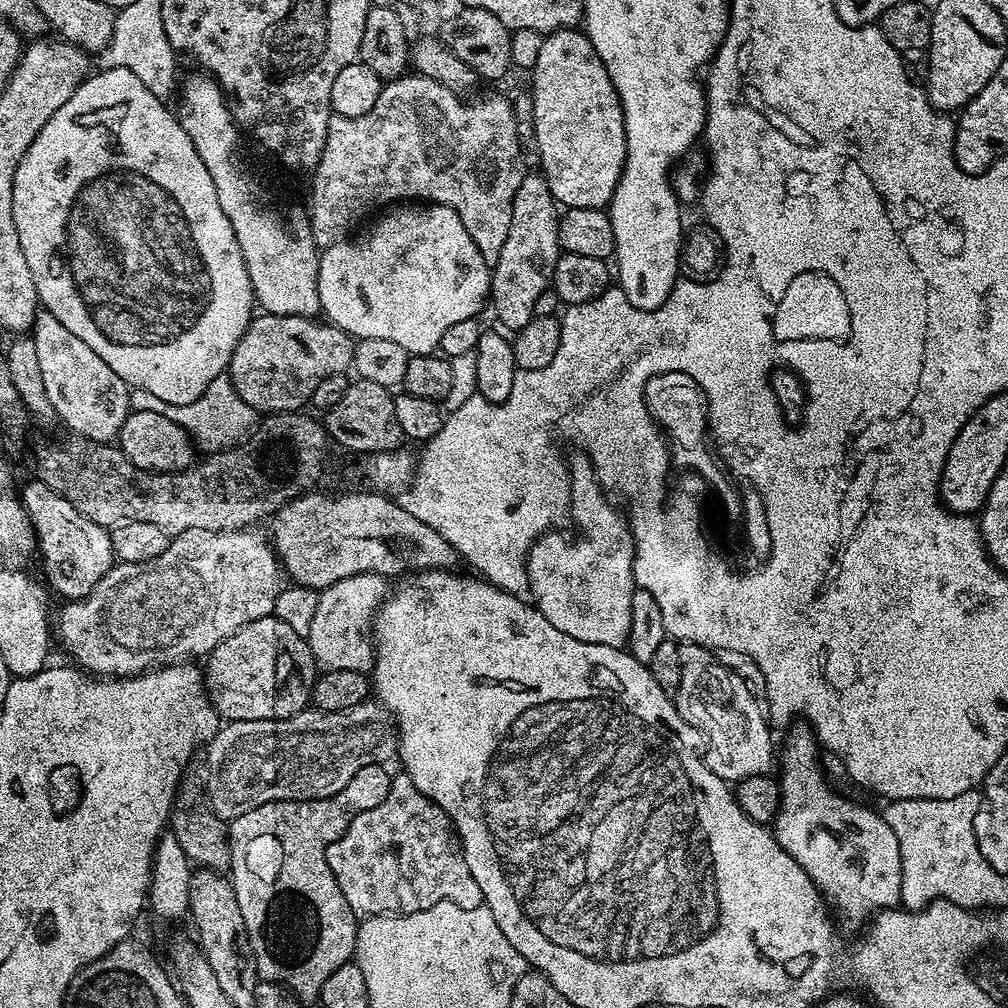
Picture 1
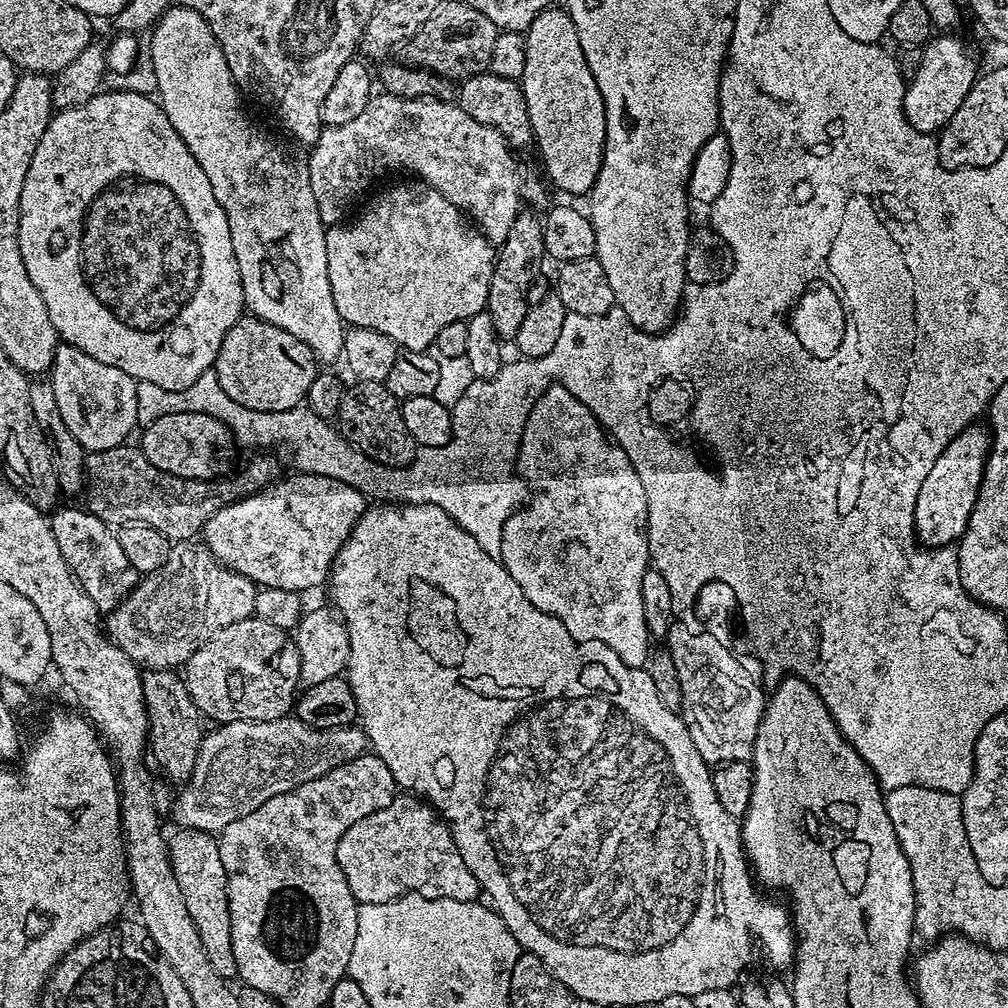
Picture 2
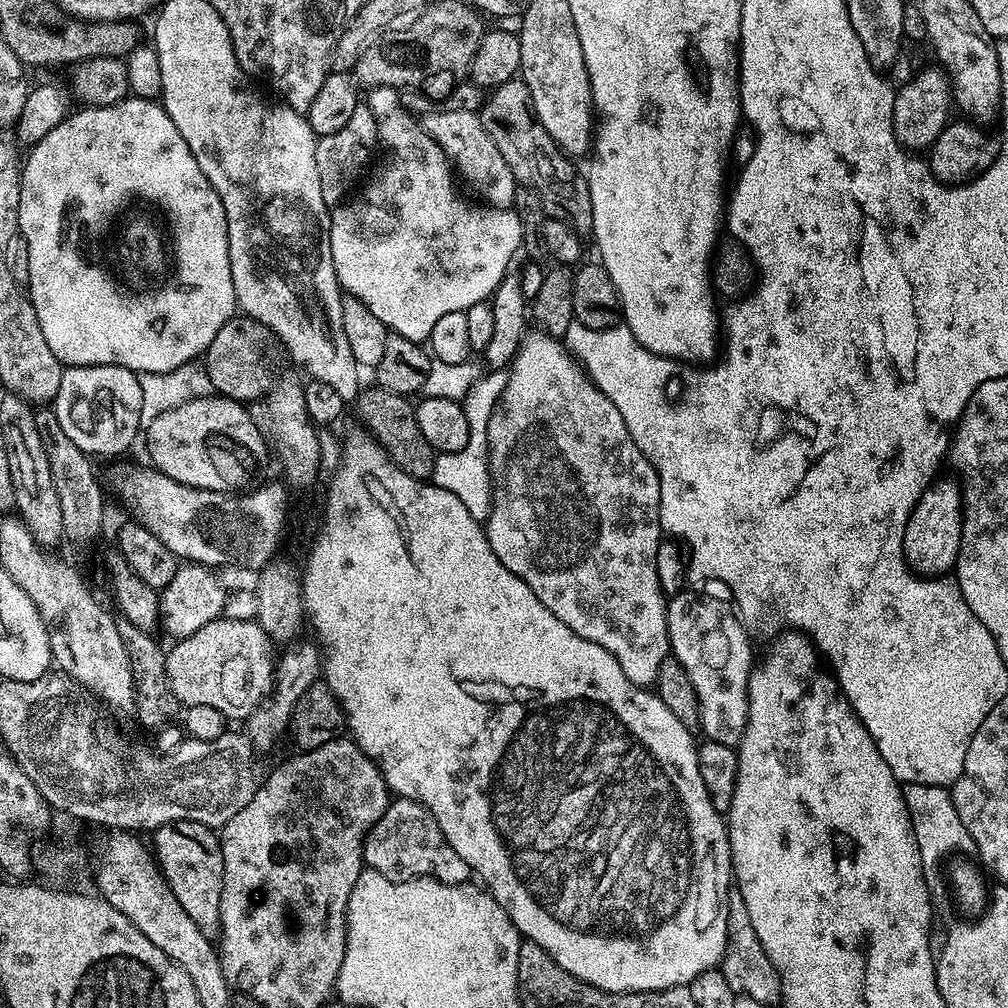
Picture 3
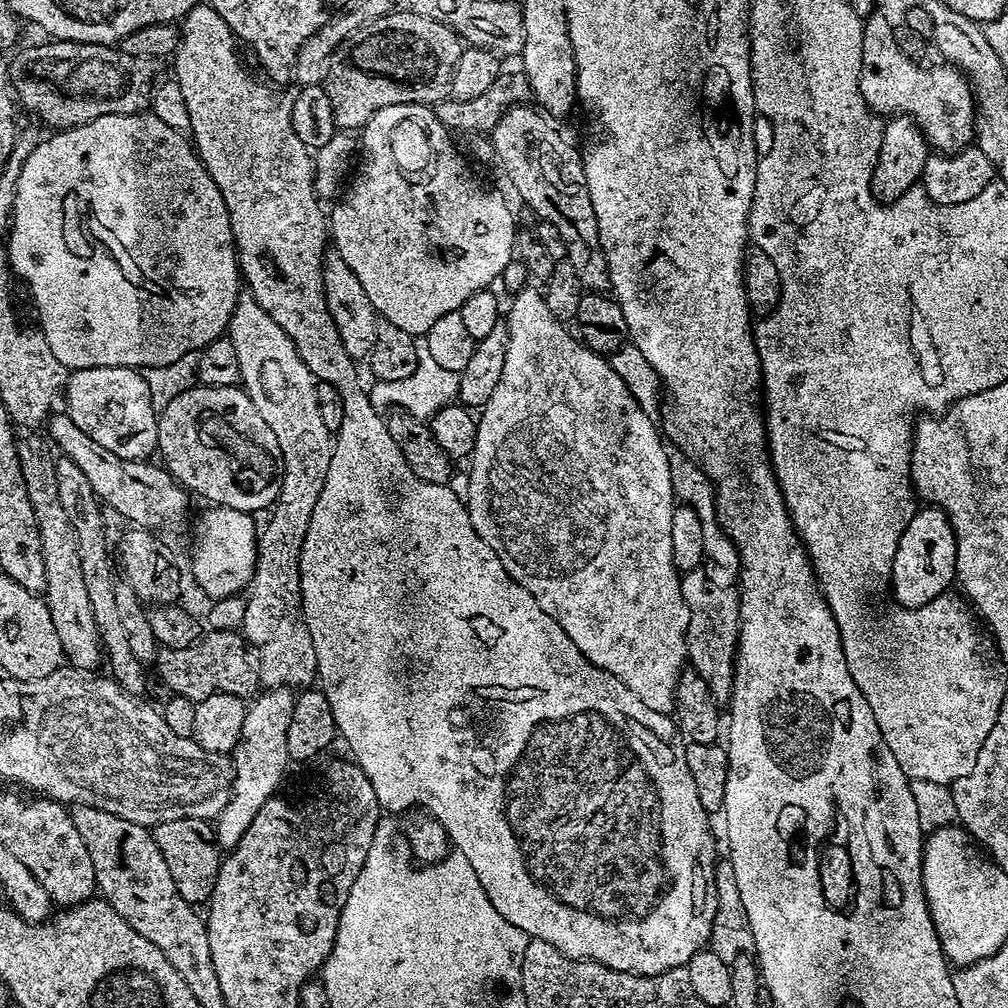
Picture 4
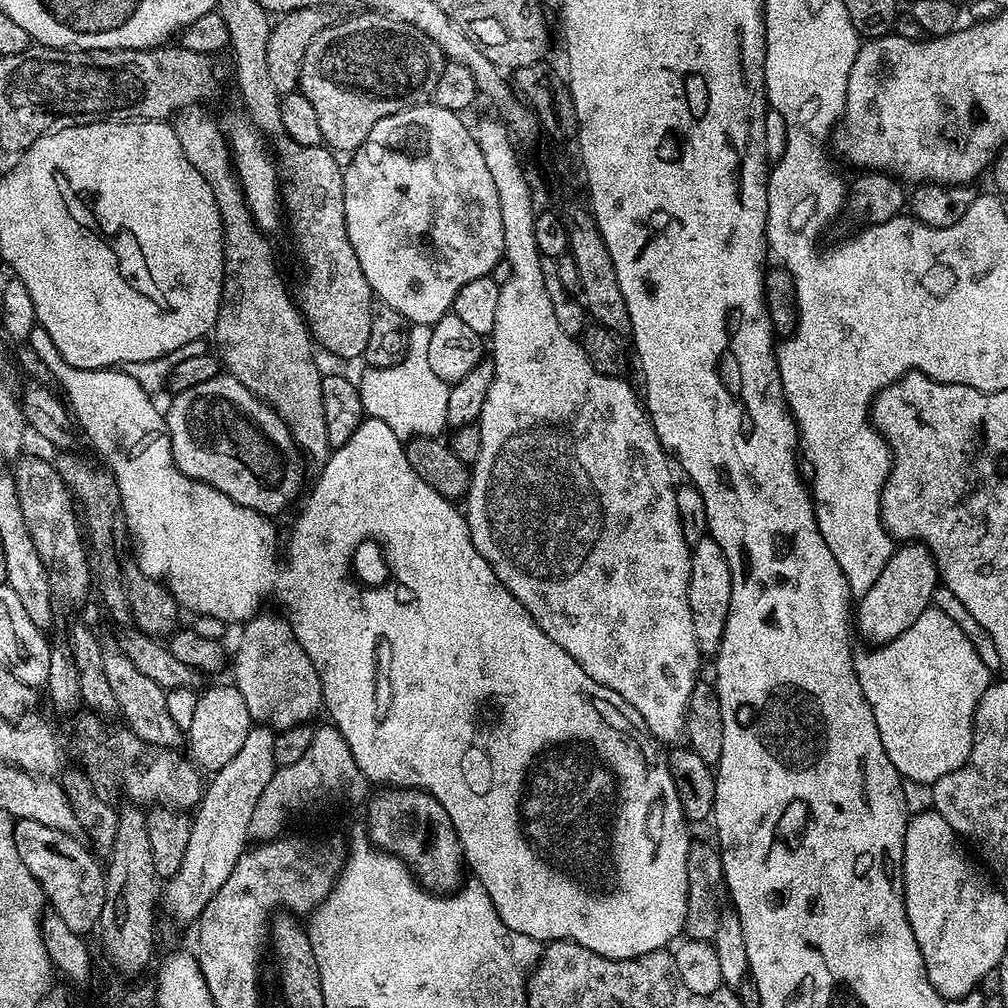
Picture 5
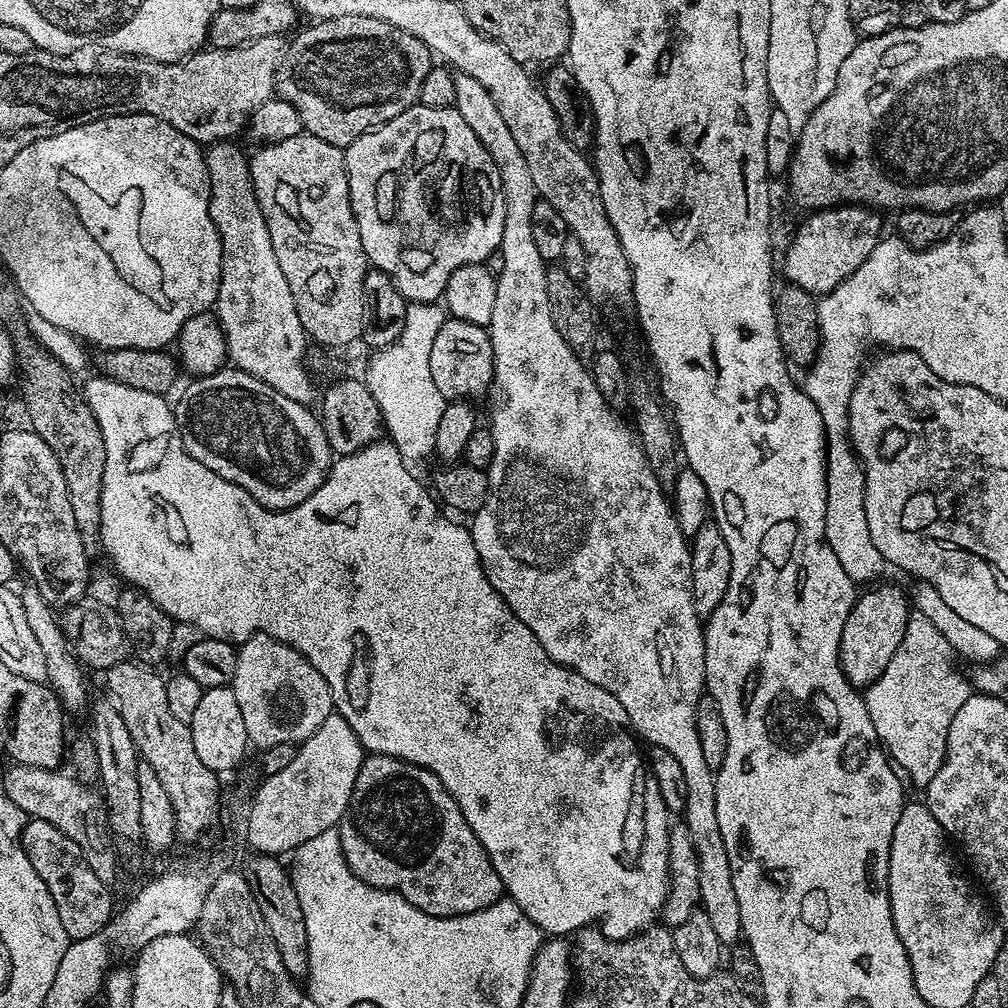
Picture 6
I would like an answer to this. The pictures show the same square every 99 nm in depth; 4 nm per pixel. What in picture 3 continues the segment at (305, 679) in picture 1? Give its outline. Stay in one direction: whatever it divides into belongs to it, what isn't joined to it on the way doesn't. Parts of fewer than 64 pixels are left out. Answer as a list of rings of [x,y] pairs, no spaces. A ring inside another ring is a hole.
[[[219,619],[206,622],[202,630],[194,630],[186,638],[176,640],[173,648],[167,649],[165,658],[166,674],[169,675],[170,685],[177,695],[181,705],[192,708],[194,706],[212,706],[220,711],[229,721],[247,721],[252,711],[259,704],[268,699],[276,675],[276,660],[272,656],[274,642],[262,630],[256,620],[226,620]]]

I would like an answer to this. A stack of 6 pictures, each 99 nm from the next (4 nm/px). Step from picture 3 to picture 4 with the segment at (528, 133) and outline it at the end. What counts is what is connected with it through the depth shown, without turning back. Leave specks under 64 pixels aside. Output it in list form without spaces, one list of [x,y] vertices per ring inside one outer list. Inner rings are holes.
[[[509,107],[491,130],[490,143],[495,159],[500,159],[509,182],[522,198],[520,200],[535,209],[540,220],[550,222],[558,230],[566,259],[574,270],[578,270],[578,278],[585,289],[607,293],[612,283],[611,270],[598,234],[594,202],[590,202],[590,186],[586,182],[581,149],[564,140],[563,134],[543,111],[535,112],[528,107]]]

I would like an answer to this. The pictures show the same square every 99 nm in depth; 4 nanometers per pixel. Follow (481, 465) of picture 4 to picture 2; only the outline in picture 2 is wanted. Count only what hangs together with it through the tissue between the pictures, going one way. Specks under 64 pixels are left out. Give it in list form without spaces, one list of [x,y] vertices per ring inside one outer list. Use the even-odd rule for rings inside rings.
[[[552,386],[533,403],[532,413],[528,416],[528,422],[520,439],[520,451],[516,453],[515,466],[520,479],[530,489],[531,495],[527,497],[526,503],[517,508],[512,513],[512,517],[504,524],[502,546],[498,553],[500,563],[504,565],[510,578],[514,578],[514,582],[518,582],[518,586],[522,586],[522,594],[526,594],[526,598],[530,598],[530,602],[534,602],[534,606],[538,606],[538,610],[558,618],[562,622],[562,626],[566,626],[566,630],[576,640],[602,642],[606,646],[610,646],[610,650],[614,650],[614,654],[618,654],[618,658],[622,658],[622,662],[626,662],[628,668],[644,668],[650,655],[648,611],[644,609],[644,599],[642,598],[642,578],[650,571],[648,499],[646,498],[646,486],[642,486],[640,472],[630,462],[628,453],[610,439],[604,425],[600,423],[596,415],[570,390]]]

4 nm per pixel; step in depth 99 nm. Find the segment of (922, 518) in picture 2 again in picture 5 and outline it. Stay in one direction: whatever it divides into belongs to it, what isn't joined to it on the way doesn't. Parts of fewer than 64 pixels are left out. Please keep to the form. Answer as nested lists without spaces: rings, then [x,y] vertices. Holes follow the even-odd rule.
[[[904,542],[904,543],[901,543],[899,545],[899,547],[897,547],[895,549],[895,551],[893,551],[891,559],[887,562],[885,569],[883,570],[882,574],[880,574],[880,576],[878,576],[878,580],[875,582],[874,586],[872,586],[871,590],[869,590],[867,595],[865,595],[859,601],[860,614],[861,614],[860,628],[859,628],[859,624],[858,624],[859,635],[860,635],[860,632],[864,636],[869,635],[872,639],[874,639],[874,642],[885,642],[885,641],[890,641],[892,639],[898,638],[898,636],[900,634],[902,634],[905,630],[907,630],[907,628],[909,626],[911,626],[911,624],[913,624],[913,622],[915,622],[916,619],[919,618],[919,616],[923,612],[928,611],[930,605],[933,603],[932,595],[934,595],[936,592],[936,584],[937,584],[937,588],[938,588],[938,585],[941,583],[941,580],[942,580],[942,577],[940,574],[940,569],[938,567],[938,561],[937,561],[936,557],[933,556],[932,550],[931,550],[931,548],[928,547],[927,544],[925,544],[923,542]]]

